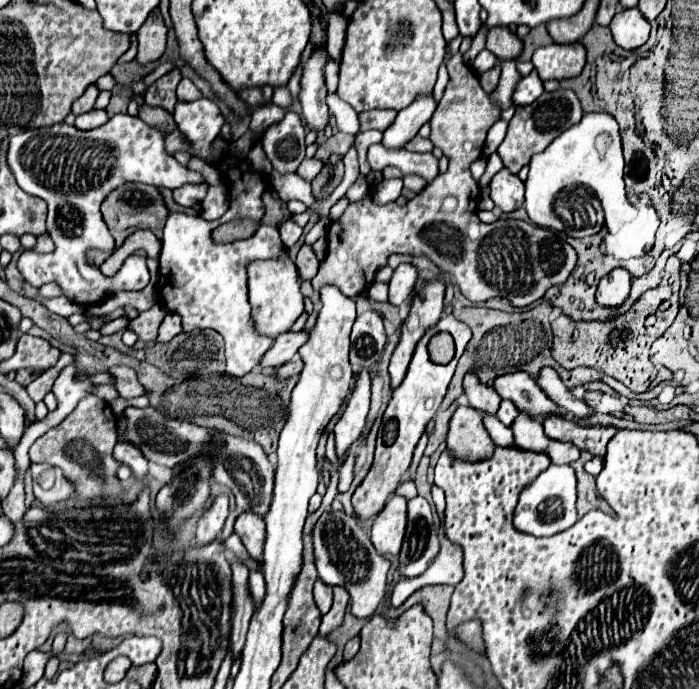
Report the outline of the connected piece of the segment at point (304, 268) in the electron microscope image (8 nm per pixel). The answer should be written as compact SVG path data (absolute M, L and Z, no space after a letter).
M301 246L297 258L295 258L295 266L299 272L299 280L311 280L317 274L319 268L319 260L315 258L311 246Z

